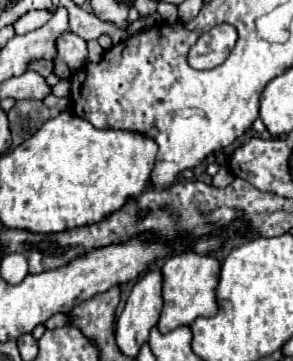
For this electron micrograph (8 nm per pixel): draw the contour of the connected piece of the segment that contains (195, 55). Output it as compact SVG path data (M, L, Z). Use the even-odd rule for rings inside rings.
M219 24L199 36L199 40L189 50L187 62L195 70L211 70L227 60L235 42L237 30L231 24Z

